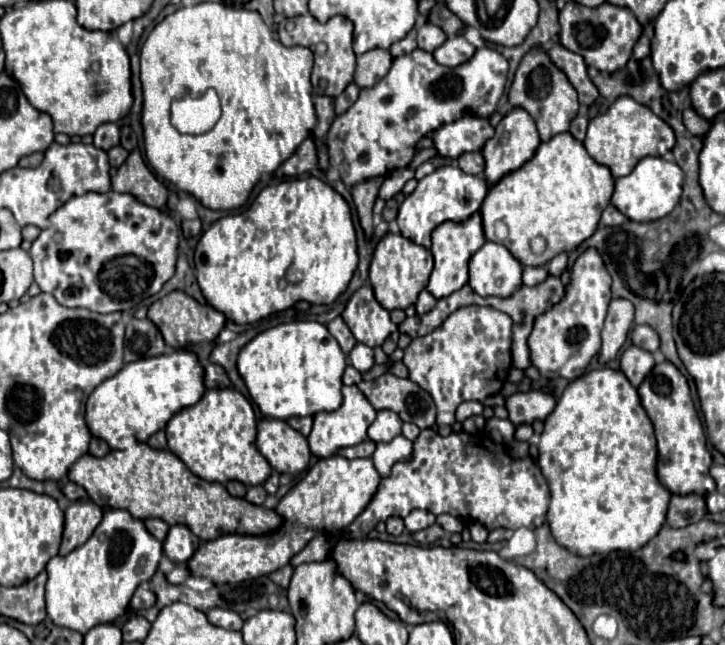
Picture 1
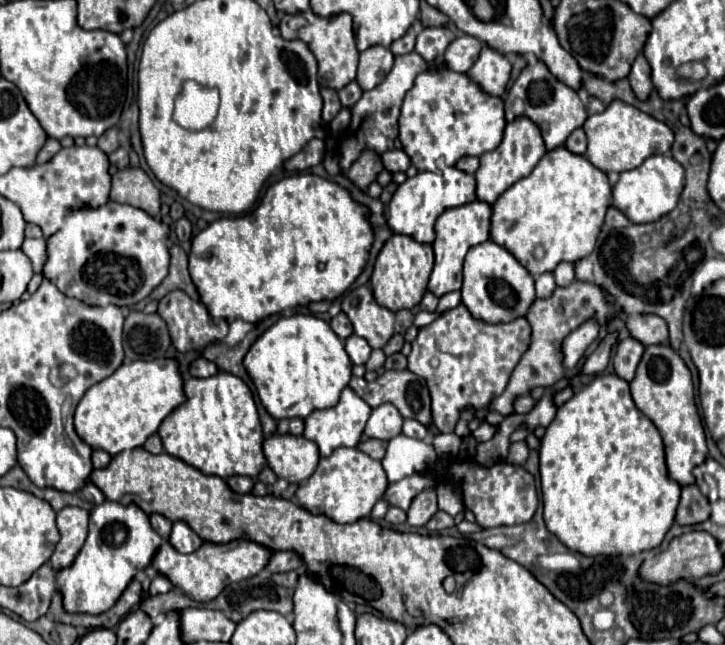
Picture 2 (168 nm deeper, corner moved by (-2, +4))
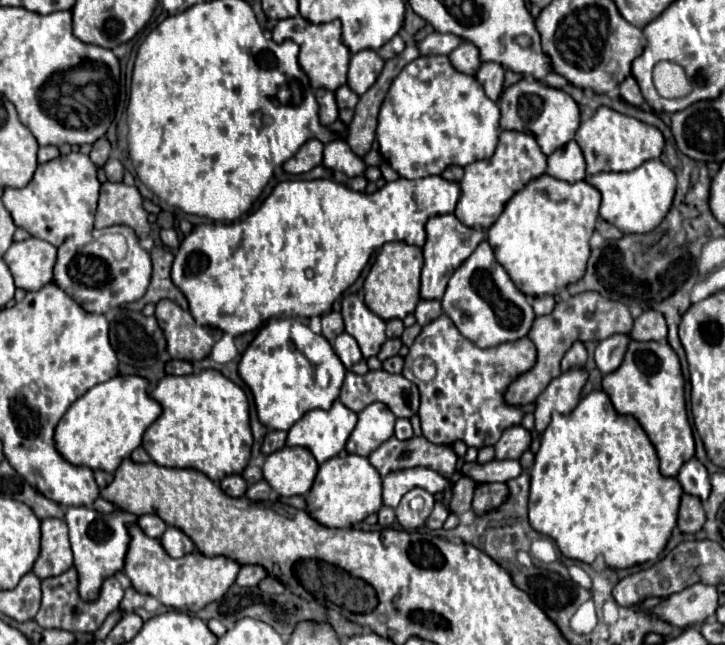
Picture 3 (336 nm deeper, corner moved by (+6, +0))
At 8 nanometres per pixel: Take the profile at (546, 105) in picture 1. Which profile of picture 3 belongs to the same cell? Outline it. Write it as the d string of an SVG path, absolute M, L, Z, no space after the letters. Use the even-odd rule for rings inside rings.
M522 78L520 82L512 84L506 88L498 100L500 106L500 128L502 130L518 130L518 132L528 132L536 138L540 150L550 156L556 148L564 146L570 142L580 126L580 112L576 100L566 94L564 90L550 88L548 84L540 80L528 80Z

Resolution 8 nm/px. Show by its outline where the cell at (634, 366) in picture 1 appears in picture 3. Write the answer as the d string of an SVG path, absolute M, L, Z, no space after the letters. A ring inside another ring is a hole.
M614 334L598 344L594 358L602 374L616 372L616 368L620 368L624 360L624 352L628 350L628 344L630 344L630 338L626 334Z

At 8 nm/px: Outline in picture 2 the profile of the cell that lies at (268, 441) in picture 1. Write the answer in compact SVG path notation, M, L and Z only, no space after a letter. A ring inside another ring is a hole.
M274 434L264 440L266 464L274 470L278 478L300 484L308 480L320 460L318 448L312 440L304 436L280 436Z

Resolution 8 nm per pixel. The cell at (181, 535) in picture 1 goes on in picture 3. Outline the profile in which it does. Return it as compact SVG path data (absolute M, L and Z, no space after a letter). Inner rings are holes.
M166 528L166 532L160 538L164 550L172 556L172 558L182 558L195 549L192 540L180 530L180 528Z

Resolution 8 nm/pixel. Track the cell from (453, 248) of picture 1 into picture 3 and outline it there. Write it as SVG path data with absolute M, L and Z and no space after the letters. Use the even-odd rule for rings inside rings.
M442 214L442 216L432 216L426 222L426 236L428 238L424 244L424 268L422 268L420 296L426 300L442 300L450 276L484 240L484 232L462 224L454 214Z

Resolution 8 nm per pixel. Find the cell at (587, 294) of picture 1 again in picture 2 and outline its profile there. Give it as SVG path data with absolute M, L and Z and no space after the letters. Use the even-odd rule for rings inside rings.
M588 320L580 328L576 328L570 336L564 338L564 344L562 344L562 348L564 348L564 366L568 370L572 370L580 362L586 348L598 338L598 332L600 332L598 322Z

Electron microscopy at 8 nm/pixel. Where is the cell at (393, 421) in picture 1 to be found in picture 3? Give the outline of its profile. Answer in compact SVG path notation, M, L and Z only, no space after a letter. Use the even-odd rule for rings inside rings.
M370 404L358 414L358 424L348 438L346 450L358 456L368 456L394 434L394 422L396 416L388 412L386 404Z

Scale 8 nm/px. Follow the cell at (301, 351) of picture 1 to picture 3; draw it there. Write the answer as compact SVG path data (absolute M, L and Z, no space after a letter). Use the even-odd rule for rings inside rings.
M276 318L266 322L246 348L238 374L252 390L260 422L270 430L290 430L306 412L332 406L340 394L346 368L322 334L314 334L298 320Z

